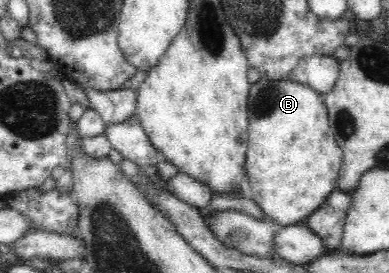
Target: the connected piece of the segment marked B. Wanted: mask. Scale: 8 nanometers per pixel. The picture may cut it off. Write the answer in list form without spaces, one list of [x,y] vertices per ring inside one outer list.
[[[261,78],[248,90],[248,144],[245,155],[245,169],[248,186],[253,199],[263,210],[268,220],[275,220],[280,226],[298,224],[310,216],[336,188],[338,172],[342,166],[342,150],[334,142],[329,128],[329,112],[322,95],[310,86],[291,80]]]

